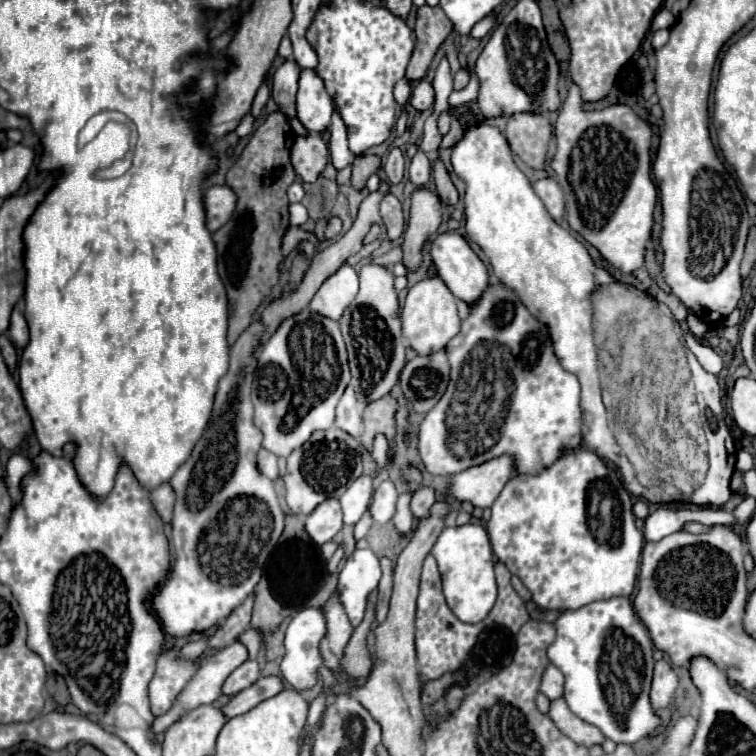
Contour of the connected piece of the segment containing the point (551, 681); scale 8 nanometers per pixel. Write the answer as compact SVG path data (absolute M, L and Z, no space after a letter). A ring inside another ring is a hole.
M548 665L548 669L542 675L542 683L540 683L540 691L550 699L560 699L564 693L564 675L558 667Z

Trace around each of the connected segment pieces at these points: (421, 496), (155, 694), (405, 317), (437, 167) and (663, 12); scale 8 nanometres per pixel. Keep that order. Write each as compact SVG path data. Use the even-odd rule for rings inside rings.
M420 485L414 495L412 495L412 501L410 501L410 509L414 513L416 519L422 519L428 515L432 503L436 501L436 493L432 487L426 487L426 485Z
M172 647L172 649L166 651L164 655L160 655L158 665L156 665L156 675L154 675L152 683L150 683L150 709L152 709L152 715L162 715L162 713L166 713L166 711L172 707L176 695L182 691L182 687L184 687L184 685L192 679L192 675L196 673L198 661L200 661L200 657L198 657L196 661L180 659L180 649L178 649L178 647Z
M428 277L418 281L406 295L406 303L402 309L402 333L408 339L410 347L418 355L430 355L446 347L446 343L458 335L460 331L460 317L456 309L458 299L446 287L440 277Z
M440 159L434 163L434 181L436 181L436 193L442 201L442 205L456 205L458 203L458 191L452 185L450 175L448 175L448 171Z
M662 7L662 9L656 13L654 21L652 21L652 31L656 31L656 29L664 29L664 27L672 27L674 21L676 21L676 17L674 17L668 9Z

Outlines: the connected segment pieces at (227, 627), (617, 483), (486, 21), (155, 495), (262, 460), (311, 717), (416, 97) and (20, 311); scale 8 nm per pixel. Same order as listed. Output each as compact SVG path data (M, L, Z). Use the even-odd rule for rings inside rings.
M254 594L248 595L242 605L238 605L222 623L216 635L210 639L208 649L224 649L230 643L234 643L250 625L254 605Z
M564 451L550 467L530 475L514 475L496 501L486 523L488 537L498 561L532 591L532 599L542 609L578 609L592 601L628 597L634 591L644 535L634 525L632 497L626 491L620 471L608 467L594 451Z
M490 15L490 17L484 17L482 21L478 21L476 25L474 25L474 29L472 29L472 37L476 37L476 39L482 39L492 27L494 27L494 21L496 21L496 17L494 15Z
M162 483L160 487L152 489L152 501L156 511L160 513L164 523L170 523L172 519L172 511L174 511L174 503L176 503L176 493L172 489L170 483Z
M260 449L258 451L258 469L270 477L270 479L276 479L278 477L278 457L266 449Z
M318 695L312 703L310 703L310 713L308 713L308 725L306 725L306 735L310 737L310 731L312 731L312 725L320 719L322 711L324 711L324 699L326 695Z
M422 81L418 83L418 87L414 89L414 95L412 95L412 107L416 107L418 111L426 111L432 107L434 103L434 87L428 83L428 81Z
M22 299L14 305L12 309L12 317L10 317L10 329L8 329L8 337L16 347L24 347L28 343L28 325L24 321L24 303Z

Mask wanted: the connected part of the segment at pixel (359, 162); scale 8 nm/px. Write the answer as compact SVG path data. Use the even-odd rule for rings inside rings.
M358 155L354 157L352 163L352 187L354 189L364 189L368 177L376 173L380 167L380 157L376 155Z

